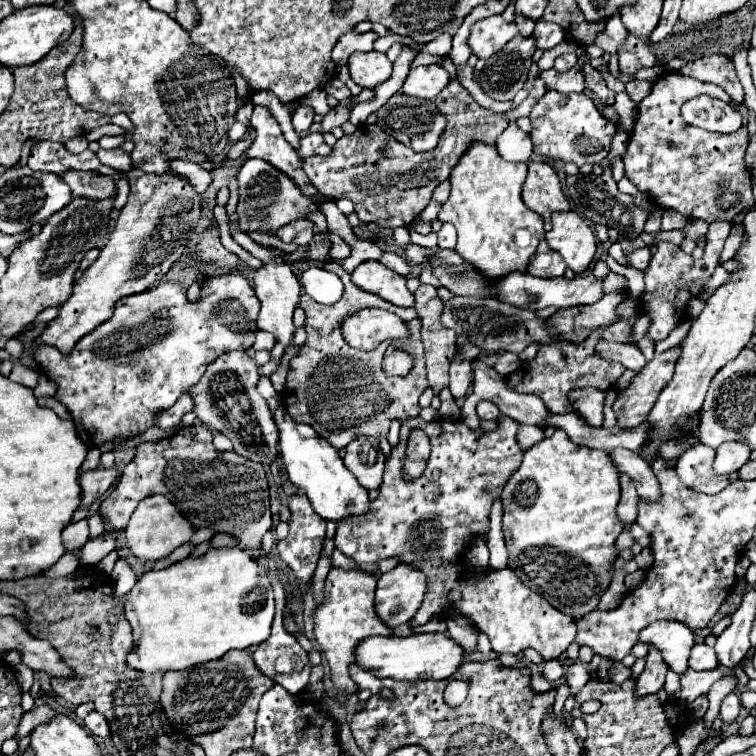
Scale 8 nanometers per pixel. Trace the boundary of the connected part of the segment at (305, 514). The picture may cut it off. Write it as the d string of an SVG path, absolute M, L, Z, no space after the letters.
M296 494L294 498L290 498L288 508L292 512L292 520L290 520L290 532L284 540L278 542L278 552L282 556L282 560L296 572L296 578L300 580L300 586L304 590L306 582L312 578L314 570L316 570L316 562L320 558L320 550L322 550L322 542L326 538L326 520L322 520L310 506L308 498L302 494Z

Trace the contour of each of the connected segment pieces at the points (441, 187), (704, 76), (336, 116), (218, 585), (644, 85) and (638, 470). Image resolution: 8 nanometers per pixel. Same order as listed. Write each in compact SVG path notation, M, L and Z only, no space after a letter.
M444 180L444 182L440 182L436 188L434 188L434 192L432 192L432 200L436 200L436 202L446 202L448 200L448 196L450 196L450 182L448 180Z
M713 54L696 58L688 62L678 71L690 78L696 78L700 82L716 84L720 86L734 102L742 102L744 92L736 78L736 70L732 60L722 54Z
M350 98L342 100L336 108L332 108L324 118L322 118L322 132L330 132L334 126L342 126L348 116L350 116L350 110L346 108L350 104Z
M238 546L210 548L200 558L180 560L164 570L146 572L130 590L126 600L126 618L134 632L134 658L126 662L142 672L182 670L194 664L216 660L228 650L246 650L262 644L270 636L274 618L274 594L266 570Z
M630 80L626 84L626 94L634 100L634 102L640 102L652 88L652 82L646 82L646 80Z
M614 448L608 452L612 464L616 464L620 474L628 474L638 488L638 496L644 500L656 500L660 496L658 480L648 462L644 462L636 452L628 448Z

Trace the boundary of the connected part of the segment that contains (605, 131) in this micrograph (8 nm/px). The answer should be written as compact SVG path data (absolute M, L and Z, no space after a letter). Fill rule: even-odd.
M548 90L532 108L530 112L532 122L532 144L534 152L552 160L560 162L574 162L576 166L582 164L596 164L610 152L612 134L616 132L616 124L606 120L588 96L580 94L560 94Z

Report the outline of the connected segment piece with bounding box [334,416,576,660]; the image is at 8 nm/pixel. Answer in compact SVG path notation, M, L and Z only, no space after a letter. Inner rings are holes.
M420 416L404 420L400 442L392 446L386 458L378 496L362 516L336 522L334 546L356 564L396 558L400 564L426 574L428 590L420 610L410 620L412 630L436 616L460 612L490 638L494 652L520 654L524 648L534 648L544 660L552 660L574 642L574 618L558 612L542 596L526 588L510 568L472 572L462 562L468 544L488 530L492 504L500 498L508 478L520 468L524 454L516 440L520 424L508 416L500 416L496 422L496 430L478 432L462 420L426 422ZM412 428L422 428L430 436L432 452L424 474L414 482L404 482L398 478L398 470L402 468L400 460Z

